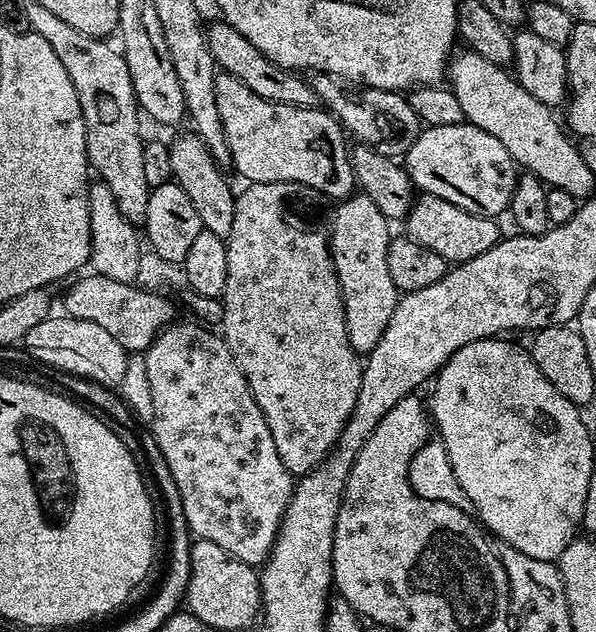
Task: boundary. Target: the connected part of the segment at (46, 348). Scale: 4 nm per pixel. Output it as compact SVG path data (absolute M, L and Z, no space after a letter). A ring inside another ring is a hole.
M51 315L30 330L22 340L23 348L31 356L33 353L44 367L65 369L68 373L115 390L126 375L128 350L114 339L114 335L110 335L110 331L106 331L106 327L98 327L98 323L90 323L81 317L59 316Z

